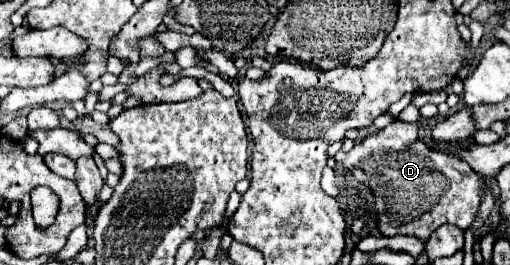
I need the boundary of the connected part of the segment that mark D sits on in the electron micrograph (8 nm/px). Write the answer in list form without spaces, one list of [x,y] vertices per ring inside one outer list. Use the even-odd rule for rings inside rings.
[[[393,121],[375,135],[355,143],[351,151],[339,151],[334,158],[373,193],[377,229],[381,235],[415,235],[427,241],[431,233],[445,223],[453,223],[465,231],[475,221],[475,213],[479,213],[483,199],[481,177],[465,161],[459,161],[459,157],[419,141],[417,131],[419,123]],[[393,141],[397,141],[395,147],[391,145]]]

